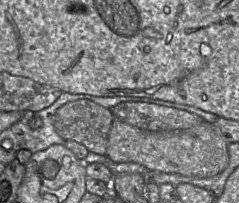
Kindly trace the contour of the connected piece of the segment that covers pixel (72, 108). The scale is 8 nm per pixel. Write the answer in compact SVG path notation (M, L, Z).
M88 99L69 101L59 107L53 116L53 126L65 140L84 145L90 152L106 155L108 135L113 121L111 110Z

